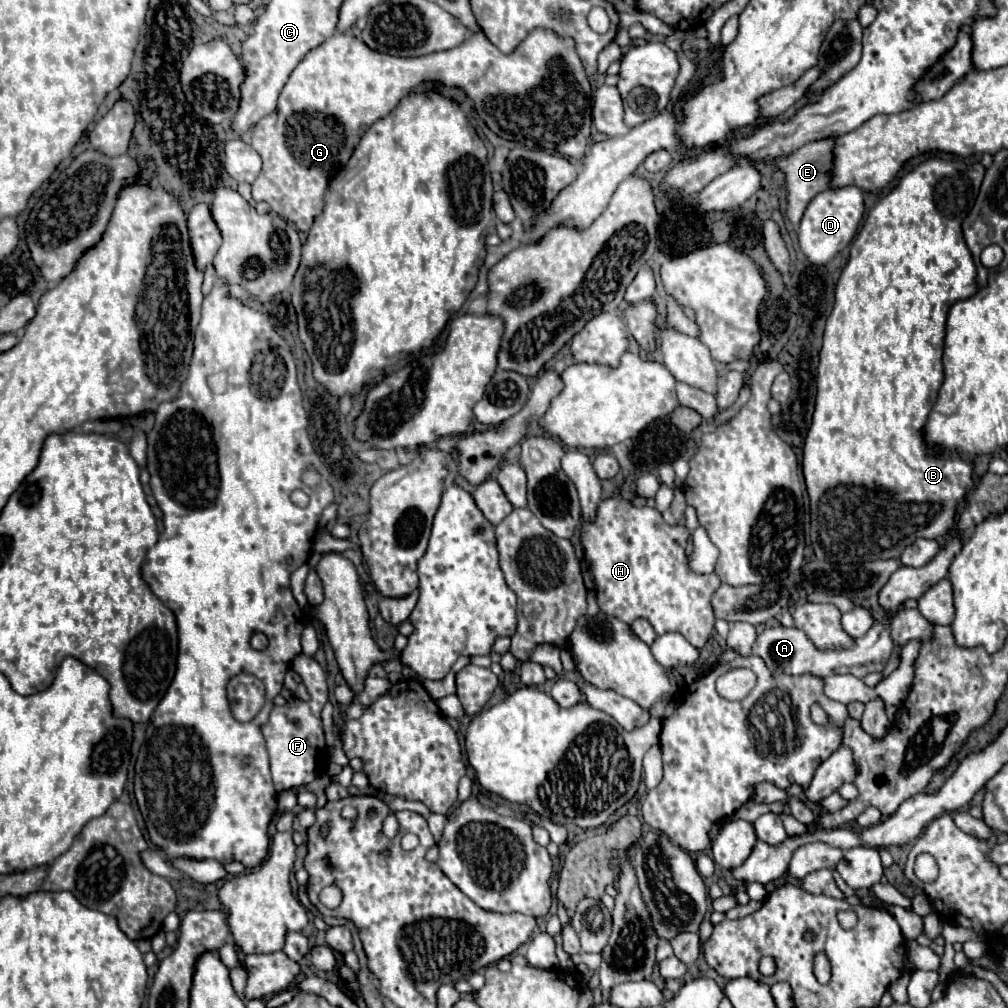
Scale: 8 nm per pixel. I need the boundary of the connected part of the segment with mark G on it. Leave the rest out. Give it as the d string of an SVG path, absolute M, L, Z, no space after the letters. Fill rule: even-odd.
M538 28L518 46L516 52L502 54L480 30L458 48L418 58L396 58L370 50L356 36L334 34L304 56L304 60L294 68L286 86L282 88L276 112L262 118L254 126L252 148L262 156L262 172L252 184L252 198L256 202L268 202L278 216L282 216L286 222L292 222L300 232L308 232L314 218L324 208L324 192L328 188L330 176L346 166L364 130L376 120L388 116L410 90L420 86L422 82L436 80L444 86L460 86L474 100L474 108L488 124L488 128L504 140L516 140L526 148L538 148L548 154L568 156L574 160L580 160L586 154L592 124L592 90L582 62L574 52L572 38L558 38L552 32ZM340 124L344 128L346 142L340 142Z

